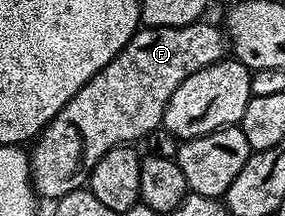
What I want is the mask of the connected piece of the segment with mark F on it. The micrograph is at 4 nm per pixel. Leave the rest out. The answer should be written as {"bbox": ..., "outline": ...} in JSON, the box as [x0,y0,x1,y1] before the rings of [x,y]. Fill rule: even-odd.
{"bbox":[30,20,230,200],"outline":[[[201,20],[178,28],[144,26],[137,30],[126,48],[71,98],[35,139],[30,169],[37,195],[55,200],[81,189],[92,175],[94,164],[110,148],[139,143],[139,138],[147,139],[161,129],[174,88],[186,76],[225,57],[230,43],[225,31],[216,26]]]}

